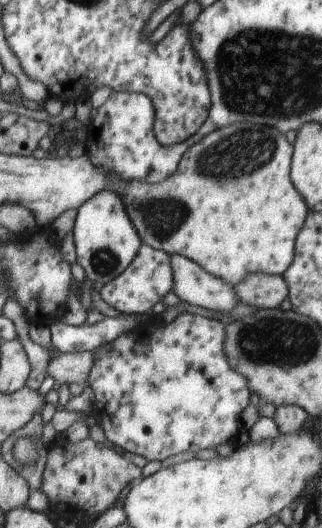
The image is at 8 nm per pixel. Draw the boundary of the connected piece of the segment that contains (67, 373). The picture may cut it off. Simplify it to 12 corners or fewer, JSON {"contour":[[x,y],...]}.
{"contour":[[94,350],[56,354],[47,375],[57,385],[87,384]]}

